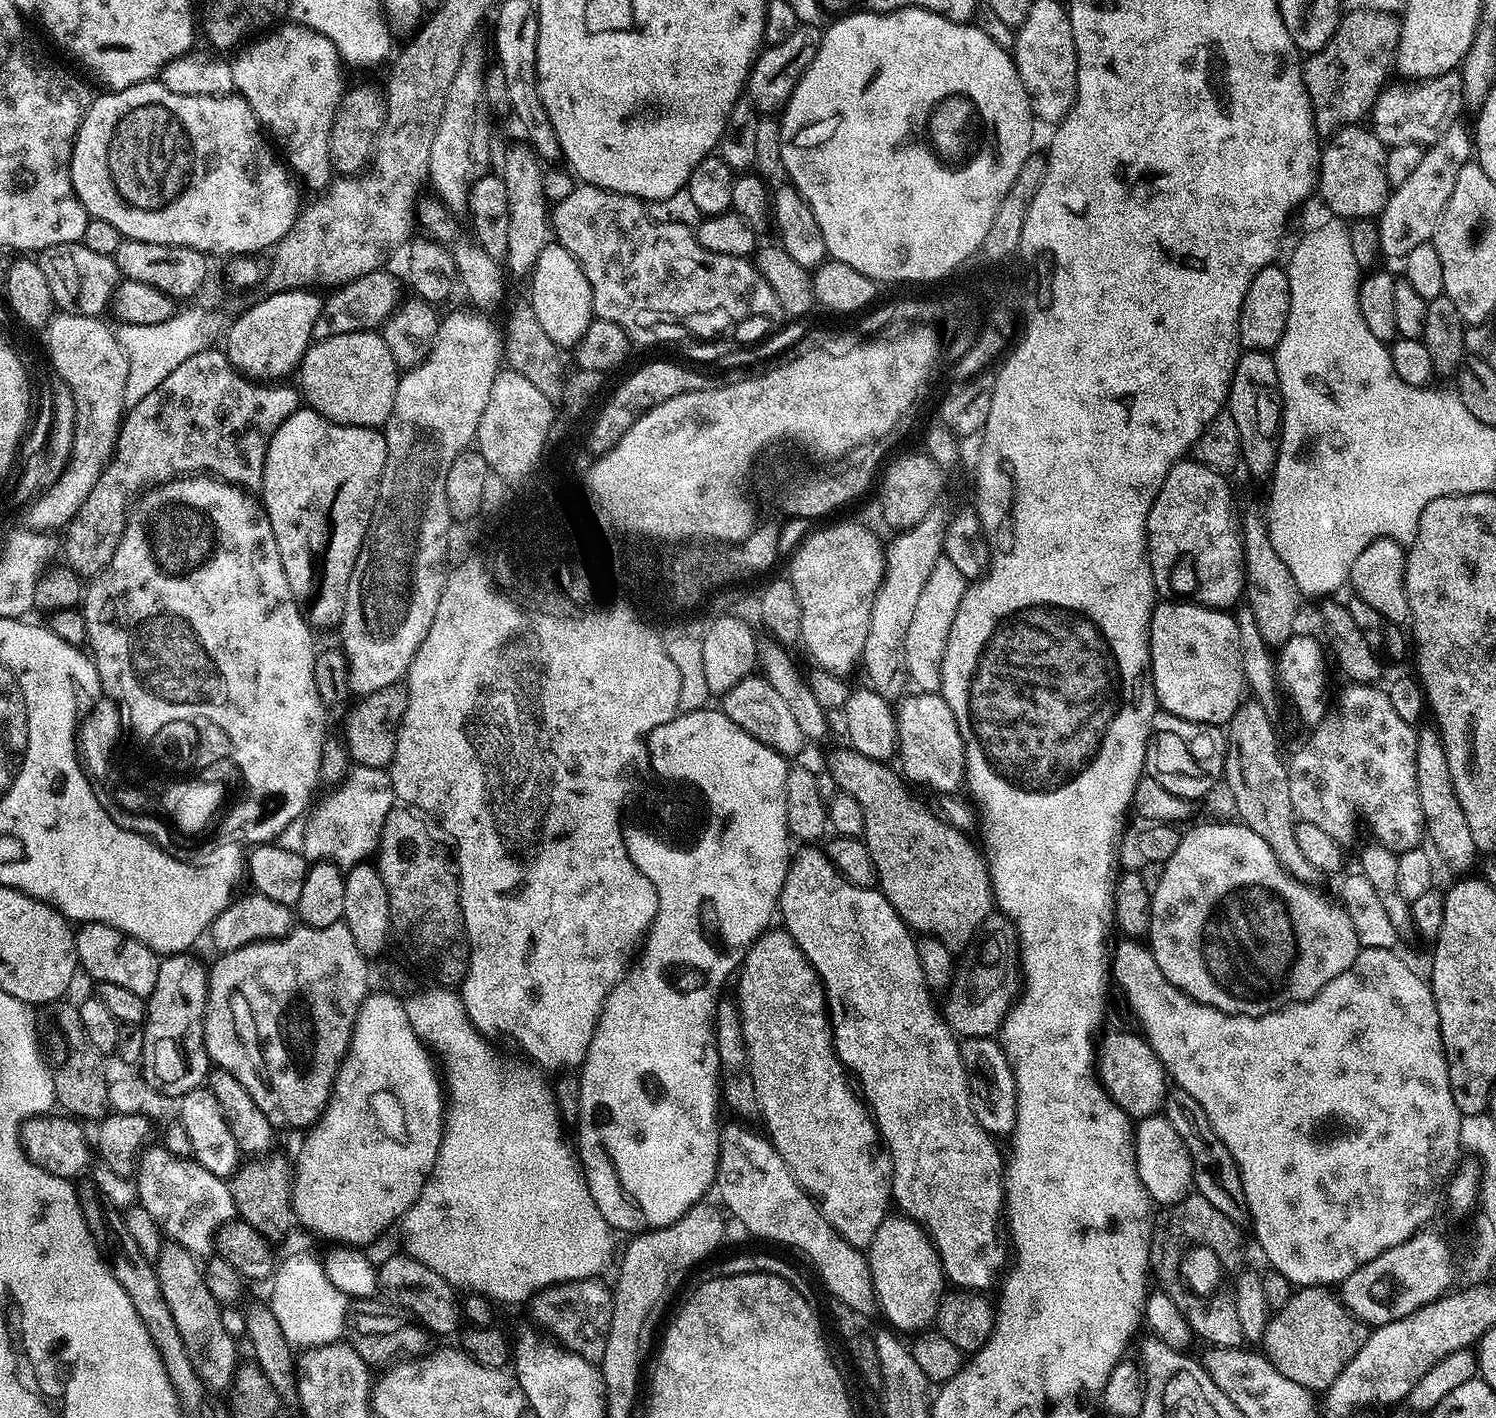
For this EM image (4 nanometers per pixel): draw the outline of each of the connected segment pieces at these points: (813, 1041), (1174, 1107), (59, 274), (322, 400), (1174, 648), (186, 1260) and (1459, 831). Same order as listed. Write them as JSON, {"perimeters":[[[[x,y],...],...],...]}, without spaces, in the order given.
{"perimeters":[[[[769,930],[752,943],[752,949],[738,969],[739,976],[735,999],[748,1047],[750,1074],[754,1074],[754,1090],[760,1103],[759,1115],[764,1116],[764,1124],[768,1127],[766,1135],[796,1181],[815,1200],[832,1229],[850,1242],[850,1246],[867,1250],[893,1203],[892,1159],[880,1139],[880,1132],[872,1121],[867,1104],[854,1091],[849,1073],[836,1057],[820,975],[813,970],[790,933]]],[[[1173,1087],[1164,1097],[1162,1115],[1168,1119],[1170,1126],[1178,1130],[1182,1142],[1192,1159],[1192,1182],[1195,1191],[1214,1206],[1214,1210],[1222,1210],[1226,1218],[1237,1222],[1248,1220],[1246,1194],[1242,1190],[1242,1178],[1238,1174],[1238,1166],[1226,1150],[1222,1138],[1214,1134],[1214,1126],[1210,1126],[1210,1118],[1206,1118],[1206,1110],[1198,1106],[1198,1102],[1186,1090]]],[[[83,242],[44,248],[38,253],[38,263],[42,274],[46,274],[46,286],[50,286],[53,305],[59,311],[69,312],[75,316],[100,316],[103,308],[113,303],[117,285],[122,279],[120,268],[113,257],[94,254],[94,250],[86,250]]],[[[369,330],[354,334],[338,334],[334,338],[317,340],[304,354],[298,365],[300,372],[299,391],[307,407],[313,408],[319,416],[332,420],[335,424],[349,424],[355,428],[379,429],[390,418],[394,410],[394,394],[401,378],[398,365],[390,346],[386,346],[379,331]]],[[[1191,602],[1157,603],[1152,609],[1152,621],[1148,627],[1148,645],[1152,651],[1152,684],[1156,688],[1159,707],[1190,722],[1227,725],[1246,696],[1240,635],[1235,615]]],[[[165,1243],[154,1263],[158,1286],[162,1298],[166,1300],[166,1306],[170,1308],[170,1318],[174,1320],[174,1326],[178,1328],[178,1334],[182,1338],[182,1346],[186,1348],[186,1354],[194,1366],[194,1370],[201,1383],[209,1393],[224,1392],[227,1393],[232,1387],[232,1380],[236,1377],[238,1359],[236,1360],[237,1341],[226,1332],[222,1326],[221,1305],[218,1304],[214,1297],[207,1290],[204,1281],[204,1273],[197,1259],[192,1257],[183,1247],[175,1243]]],[[[1439,727],[1420,728],[1416,733],[1416,777],[1418,778],[1418,802],[1426,825],[1427,839],[1436,843],[1435,851],[1452,868],[1468,868],[1478,857],[1474,834],[1470,834],[1470,825],[1466,823],[1466,814],[1462,814],[1462,802],[1454,790],[1454,778],[1450,778],[1450,762],[1447,758],[1444,739]]]]}

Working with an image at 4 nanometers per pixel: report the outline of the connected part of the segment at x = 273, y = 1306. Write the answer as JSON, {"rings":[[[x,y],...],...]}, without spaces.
{"rings":[[[294,1252],[277,1263],[271,1278],[268,1307],[291,1347],[306,1349],[337,1343],[347,1329],[350,1300],[326,1277],[323,1261],[308,1252]]]}

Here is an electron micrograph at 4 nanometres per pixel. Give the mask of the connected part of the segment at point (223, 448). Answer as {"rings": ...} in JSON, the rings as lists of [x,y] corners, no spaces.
{"rings":[[[211,346],[194,354],[186,364],[175,367],[150,394],[123,413],[112,457],[86,498],[88,504],[108,504],[108,516],[116,516],[116,520],[88,520],[88,508],[83,508],[84,516],[80,516],[80,520],[84,520],[84,528],[122,528],[120,514],[126,507],[124,496],[135,497],[153,486],[193,474],[207,474],[243,490],[263,489],[270,438],[274,438],[278,426],[301,407],[301,393],[293,385],[292,389],[284,384],[288,382],[257,382],[245,376],[228,361],[223,351],[216,350]]]}

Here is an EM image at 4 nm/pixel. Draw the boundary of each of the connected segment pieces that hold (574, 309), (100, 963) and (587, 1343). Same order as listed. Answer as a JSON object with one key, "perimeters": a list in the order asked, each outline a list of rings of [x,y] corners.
{"perimeters":[[[[550,242],[542,254],[538,254],[538,262],[532,268],[532,313],[538,318],[542,330],[550,334],[550,338],[561,349],[571,349],[586,334],[592,325],[592,291],[590,282],[586,282],[586,274],[582,266],[561,244]]],[[[97,920],[81,923],[75,929],[76,962],[81,973],[96,980],[97,985],[113,984],[131,990],[133,994],[148,997],[154,994],[154,985],[158,983],[158,970],[161,957],[150,946],[146,946],[138,938],[126,934],[109,924]]],[[[593,1278],[591,1280],[576,1280],[572,1284],[553,1286],[543,1292],[536,1293],[530,1304],[533,1316],[541,1323],[538,1324],[543,1329],[551,1333],[564,1348],[580,1355],[594,1365],[599,1365],[603,1358],[608,1327],[611,1325],[613,1293],[610,1291],[609,1285],[604,1285],[602,1281],[603,1279]]]]}

